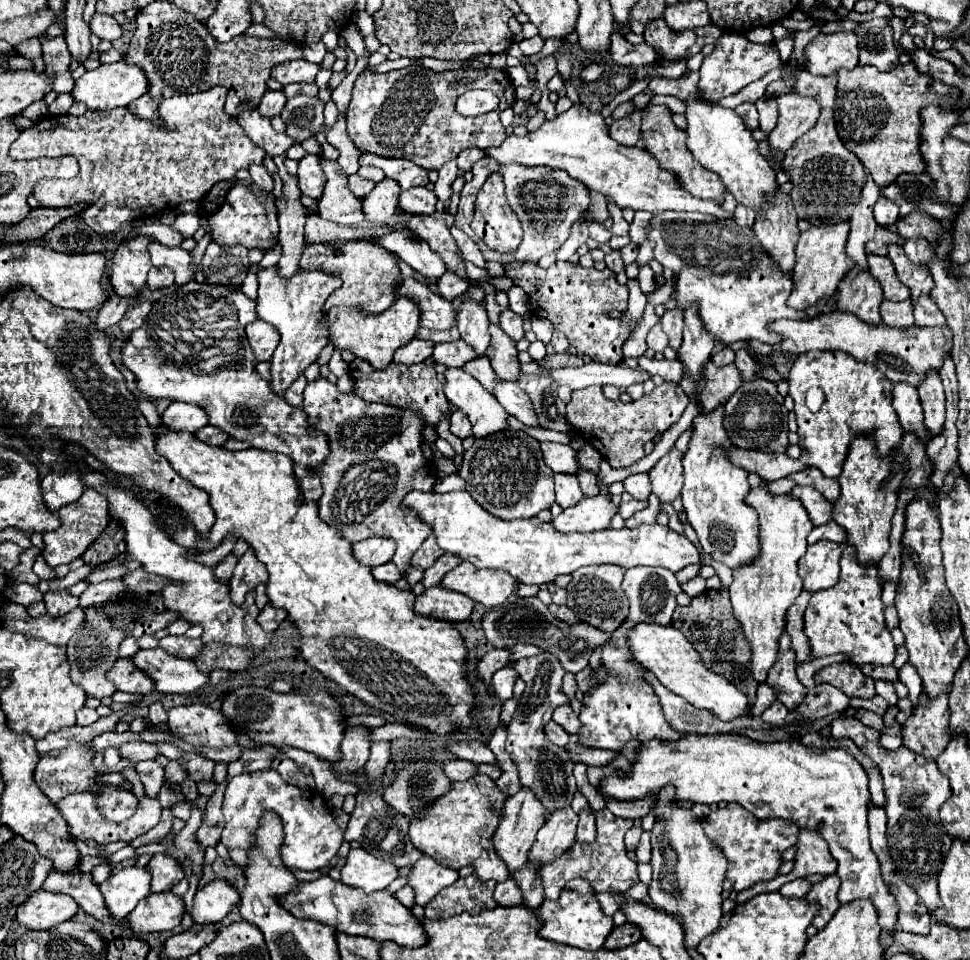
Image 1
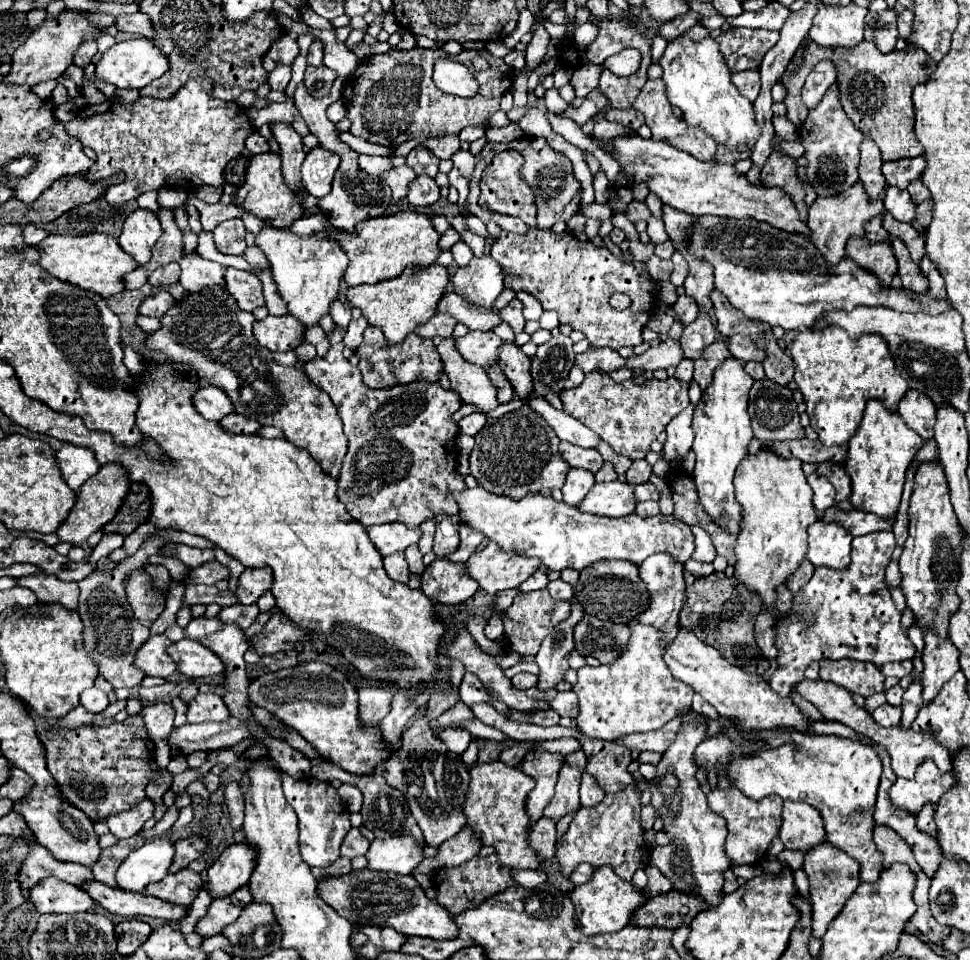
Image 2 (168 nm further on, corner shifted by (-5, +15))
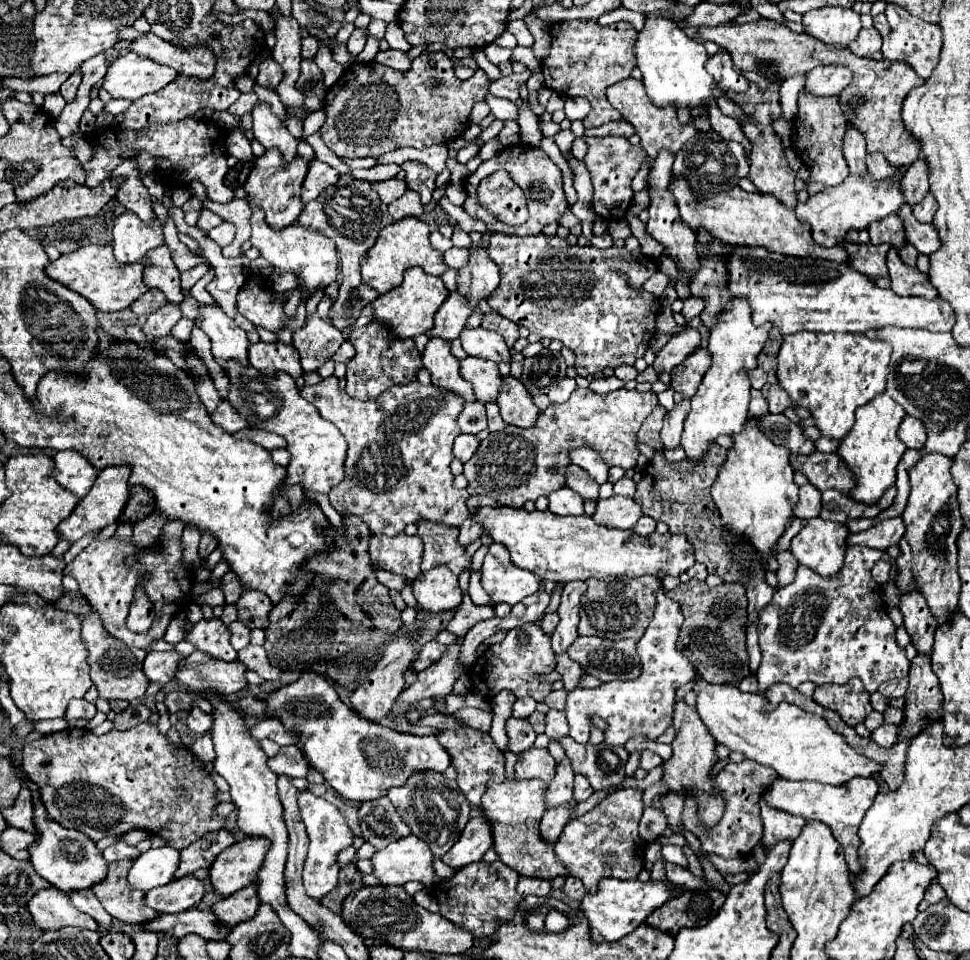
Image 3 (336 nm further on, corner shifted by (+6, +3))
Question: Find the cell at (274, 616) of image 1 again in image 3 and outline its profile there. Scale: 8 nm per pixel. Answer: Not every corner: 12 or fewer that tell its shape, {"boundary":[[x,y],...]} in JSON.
{"boundary":[[247,645],[239,659],[247,669],[267,681],[281,671],[269,665],[263,647]]}

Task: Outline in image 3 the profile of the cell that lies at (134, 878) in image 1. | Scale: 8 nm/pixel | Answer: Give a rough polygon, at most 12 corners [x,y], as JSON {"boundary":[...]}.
{"boundary":[[165,845],[139,855],[129,873],[135,889],[173,881],[179,851]]}

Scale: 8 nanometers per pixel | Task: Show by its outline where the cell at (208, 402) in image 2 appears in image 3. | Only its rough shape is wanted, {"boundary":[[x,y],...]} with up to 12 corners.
{"boundary":[[227,401],[219,403],[211,419],[229,433],[249,427]]}

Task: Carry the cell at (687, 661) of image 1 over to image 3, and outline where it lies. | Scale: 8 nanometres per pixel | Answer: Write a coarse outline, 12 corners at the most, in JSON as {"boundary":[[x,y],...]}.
{"boundary":[[699,681],[717,743],[783,779],[845,785],[881,765],[823,717]]}

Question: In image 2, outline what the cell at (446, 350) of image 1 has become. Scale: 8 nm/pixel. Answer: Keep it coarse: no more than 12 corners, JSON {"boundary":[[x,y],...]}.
{"boundary":[[494,331],[454,337],[458,353],[480,367],[498,361]]}

